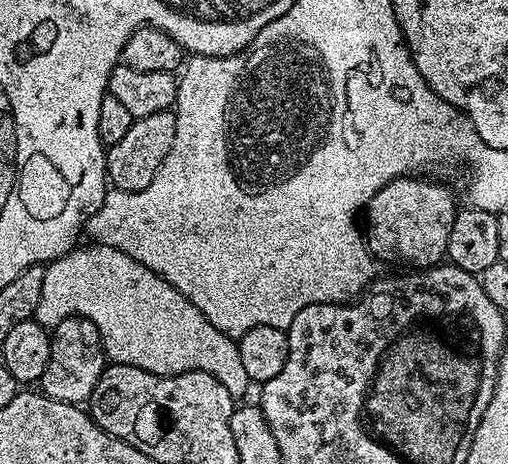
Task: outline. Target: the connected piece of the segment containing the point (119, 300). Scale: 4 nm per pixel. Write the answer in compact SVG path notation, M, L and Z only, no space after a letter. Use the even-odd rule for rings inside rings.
M78 245L62 258L56 258L45 266L43 292L39 292L39 308L35 315L35 321L39 325L52 328L74 316L86 318L91 320L91 324L95 324L95 328L99 328L105 356L110 363L138 366L162 376L192 370L207 372L207 376L215 376L215 380L219 380L219 384L227 388L234 400L244 399L241 397L251 389L251 383L247 371L243 369L243 360L239 357L239 348L234 339L219 332L219 328L215 328L215 324L211 324L211 320L207 320L207 316L203 316L203 312L199 312L199 308L195 308L195 304L191 304L191 300L183 296L183 292L176 290L151 268L139 264L122 250L110 246L88 245Z

